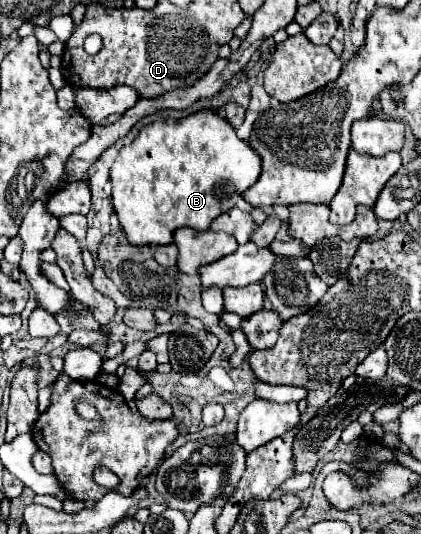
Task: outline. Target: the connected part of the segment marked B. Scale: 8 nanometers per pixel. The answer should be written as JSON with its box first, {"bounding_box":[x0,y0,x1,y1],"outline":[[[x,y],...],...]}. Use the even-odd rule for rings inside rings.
{"bounding_box":[111,110,261,246],"outline":[[[203,110],[181,120],[157,120],[141,128],[139,136],[119,150],[111,166],[113,212],[119,218],[121,230],[133,246],[163,246],[173,242],[173,232],[181,226],[207,230],[209,224],[223,212],[231,210],[237,198],[257,182],[261,160],[255,150],[237,138],[233,126],[215,110]]]}

